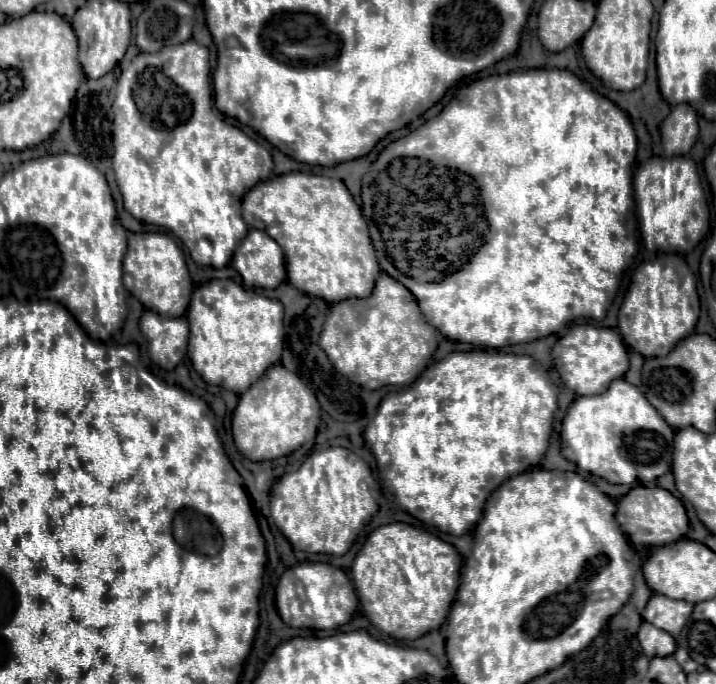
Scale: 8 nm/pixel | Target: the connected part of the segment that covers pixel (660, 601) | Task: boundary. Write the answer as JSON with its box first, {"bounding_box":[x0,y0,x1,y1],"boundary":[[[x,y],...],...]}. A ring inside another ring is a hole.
{"bounding_box":[641,594,693,636],"boundary":[[[653,594],[641,616],[643,616],[643,620],[651,622],[653,626],[669,632],[671,636],[677,636],[681,632],[681,628],[685,626],[691,610],[693,610],[693,604],[689,604],[689,602]]]}

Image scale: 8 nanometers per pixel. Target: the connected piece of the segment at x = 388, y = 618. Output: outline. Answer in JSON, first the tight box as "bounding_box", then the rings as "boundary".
{"bounding_box":[351,522,461,640],"boundary":[[[395,522],[369,534],[353,560],[351,574],[359,604],[371,624],[393,638],[415,640],[445,622],[457,594],[459,568],[461,556],[449,542]]]}

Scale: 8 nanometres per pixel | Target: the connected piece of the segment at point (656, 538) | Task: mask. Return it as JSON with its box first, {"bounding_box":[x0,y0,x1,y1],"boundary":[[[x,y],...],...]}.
{"bounding_box":[615,486,689,546],"boundary":[[[635,486],[629,490],[619,502],[617,502],[617,514],[615,514],[621,530],[629,536],[633,544],[645,544],[645,546],[663,546],[673,544],[689,530],[687,512],[679,498],[675,498],[671,492],[653,486]]]}

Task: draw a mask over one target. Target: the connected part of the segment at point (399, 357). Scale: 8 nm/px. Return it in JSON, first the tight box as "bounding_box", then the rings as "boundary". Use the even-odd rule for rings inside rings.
{"bounding_box":[319,272,439,390],"boundary":[[[383,272],[369,298],[351,298],[329,308],[319,346],[339,374],[367,390],[377,390],[387,384],[409,386],[437,350],[437,338],[439,332],[423,320],[415,296]]]}

